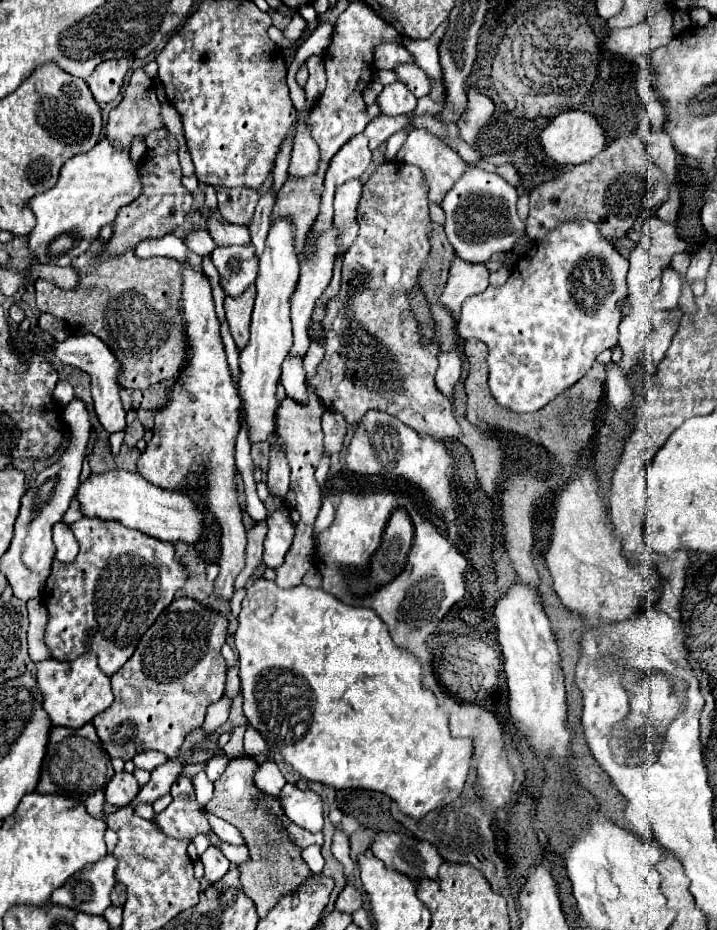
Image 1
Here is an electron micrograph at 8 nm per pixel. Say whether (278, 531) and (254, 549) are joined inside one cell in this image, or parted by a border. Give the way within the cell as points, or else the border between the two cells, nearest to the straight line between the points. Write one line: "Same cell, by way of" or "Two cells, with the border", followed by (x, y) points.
Two cells, with the border (247, 582), (247, 580), (250, 577), (252, 577), (253, 572), (256, 571), (257, 566), (261, 563), (262, 560), (263, 544), (268, 530), (266, 521)

